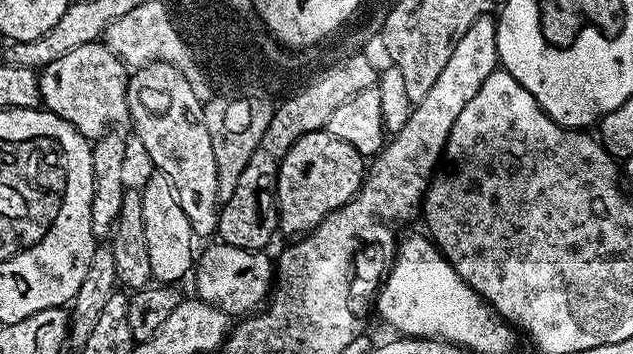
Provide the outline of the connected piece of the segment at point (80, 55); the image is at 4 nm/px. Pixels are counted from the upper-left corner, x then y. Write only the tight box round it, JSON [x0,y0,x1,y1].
[38,42,130,142]

